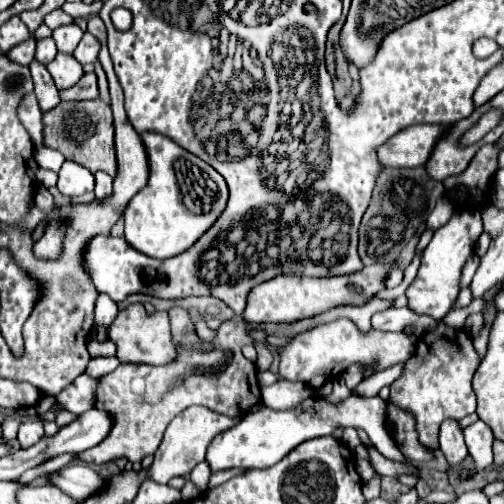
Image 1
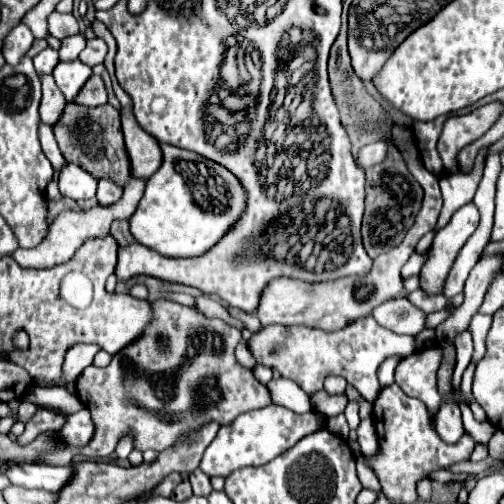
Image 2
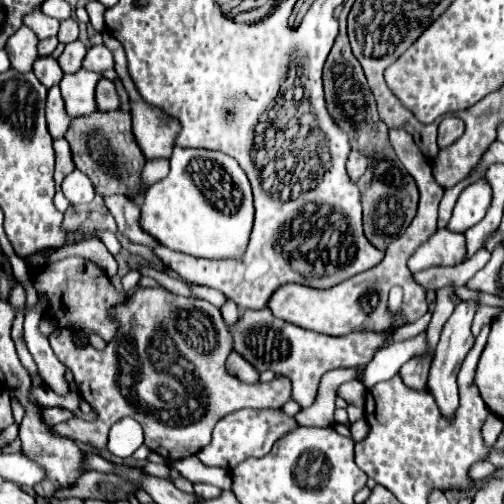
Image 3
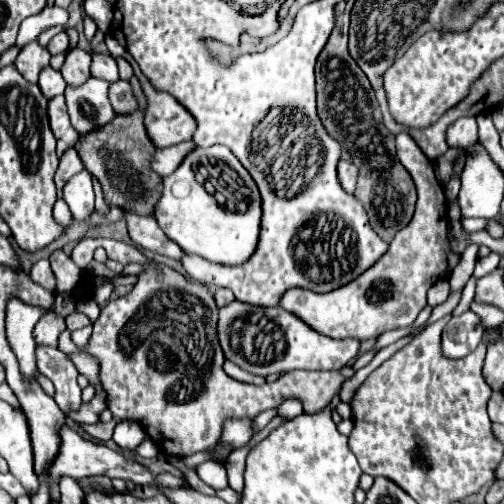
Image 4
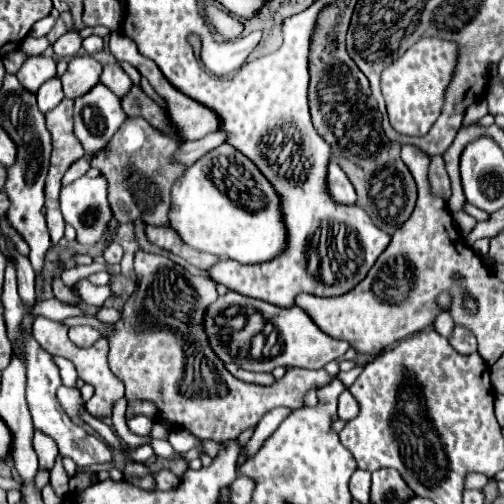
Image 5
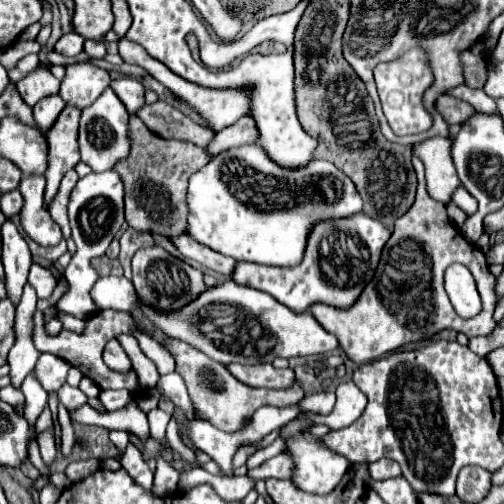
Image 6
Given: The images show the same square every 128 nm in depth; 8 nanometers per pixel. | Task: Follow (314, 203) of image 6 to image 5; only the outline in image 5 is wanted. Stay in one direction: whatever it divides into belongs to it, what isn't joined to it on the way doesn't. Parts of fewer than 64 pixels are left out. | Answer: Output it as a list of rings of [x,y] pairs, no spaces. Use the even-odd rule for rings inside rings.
[[[222,144],[214,148],[212,152],[204,154],[196,164],[186,168],[186,172],[176,180],[172,186],[172,206],[168,212],[170,228],[180,234],[180,238],[200,250],[214,254],[218,258],[230,258],[240,264],[258,264],[272,260],[278,256],[286,246],[286,228],[280,216],[280,200],[270,186],[270,182],[260,174],[260,170],[254,166],[254,184],[258,186],[258,198],[254,196],[254,208],[246,208],[244,204],[232,202],[224,192],[218,190],[218,186],[208,178],[208,168],[218,156],[236,156],[242,162],[248,160],[244,154],[234,150],[228,144]],[[332,160],[328,166],[328,188],[330,188],[330,194],[336,202],[342,202],[342,204],[354,204],[356,202],[354,186],[350,184],[344,170],[340,170],[336,160]]]

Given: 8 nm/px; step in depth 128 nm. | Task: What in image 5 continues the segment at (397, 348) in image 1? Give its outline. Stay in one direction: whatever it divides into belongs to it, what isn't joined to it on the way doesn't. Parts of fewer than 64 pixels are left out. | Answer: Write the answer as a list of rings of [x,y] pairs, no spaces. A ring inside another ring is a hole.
[[[228,292],[226,296],[218,296],[218,300],[208,308],[206,314],[208,314],[204,322],[206,332],[220,360],[222,362],[234,360],[238,366],[242,366],[244,370],[252,370],[252,372],[272,372],[276,366],[324,368],[328,362],[344,356],[350,348],[348,342],[336,340],[324,334],[310,320],[310,316],[298,306],[280,308],[280,306],[272,306],[262,300],[240,296],[238,292]],[[252,318],[262,320],[264,328],[252,338],[248,338],[248,342],[244,342],[240,340],[240,332],[246,328],[248,322],[252,322]],[[276,408],[276,410],[272,410],[272,412],[268,412],[268,414],[258,422],[254,436],[252,436],[250,442],[246,444],[248,456],[252,456],[252,454],[256,452],[256,448],[260,448],[260,446],[264,444],[264,440],[278,428],[278,424],[280,424],[290,412],[292,412],[290,408]]]

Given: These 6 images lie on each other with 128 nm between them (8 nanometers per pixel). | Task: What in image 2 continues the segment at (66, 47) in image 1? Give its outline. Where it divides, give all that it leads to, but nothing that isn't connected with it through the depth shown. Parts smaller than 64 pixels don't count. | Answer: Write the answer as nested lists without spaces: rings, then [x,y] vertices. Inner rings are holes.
[[[76,34],[76,36],[68,36],[68,38],[64,38],[62,40],[62,44],[60,44],[60,60],[76,60],[78,58],[78,54],[82,52],[82,48],[84,48],[84,44],[86,44],[86,38],[82,36],[82,34]]]

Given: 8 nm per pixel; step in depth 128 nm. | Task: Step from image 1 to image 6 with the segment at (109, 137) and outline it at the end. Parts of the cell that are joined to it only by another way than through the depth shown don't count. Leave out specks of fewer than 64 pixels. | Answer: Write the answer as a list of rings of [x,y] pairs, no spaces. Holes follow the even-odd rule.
[[[130,116],[128,136],[130,136],[130,154],[114,168],[124,180],[126,222],[134,230],[158,232],[166,238],[184,234],[186,216],[188,216],[188,206],[186,206],[188,178],[204,164],[208,164],[210,156],[196,144],[180,142],[180,140],[164,140],[156,136],[136,116]]]

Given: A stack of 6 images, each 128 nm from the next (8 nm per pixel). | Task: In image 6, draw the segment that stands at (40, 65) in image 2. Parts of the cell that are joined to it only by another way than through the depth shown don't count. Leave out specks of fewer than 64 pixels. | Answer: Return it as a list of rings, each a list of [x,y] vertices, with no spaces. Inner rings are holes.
[[[60,94],[56,96],[48,96],[44,100],[40,100],[36,106],[34,106],[34,118],[36,118],[36,124],[42,128],[42,132],[48,132],[48,128],[54,124],[56,116],[62,112],[64,108],[64,100]]]

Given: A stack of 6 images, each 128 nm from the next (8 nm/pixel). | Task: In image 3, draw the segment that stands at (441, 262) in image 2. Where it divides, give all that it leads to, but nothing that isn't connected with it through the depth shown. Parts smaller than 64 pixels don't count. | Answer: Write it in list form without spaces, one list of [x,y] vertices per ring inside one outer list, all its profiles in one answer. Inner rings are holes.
[[[480,180],[476,184],[468,186],[460,194],[460,198],[454,206],[452,218],[448,222],[448,230],[464,234],[468,228],[476,226],[484,218],[488,206],[490,206],[490,200],[492,200],[492,190],[488,188],[486,180]]]

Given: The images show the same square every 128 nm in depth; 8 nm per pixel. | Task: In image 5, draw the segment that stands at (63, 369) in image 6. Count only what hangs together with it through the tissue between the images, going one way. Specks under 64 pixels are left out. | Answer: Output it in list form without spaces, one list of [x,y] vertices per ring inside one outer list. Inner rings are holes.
[[[8,262],[6,266],[6,278],[4,278],[4,292],[2,292],[2,306],[4,306],[4,322],[6,322],[6,332],[8,332],[8,340],[14,346],[14,354],[20,356],[26,364],[26,400],[28,400],[28,408],[34,420],[34,428],[40,430],[46,436],[52,436],[52,440],[58,446],[58,454],[62,458],[72,458],[76,462],[78,468],[90,468],[94,464],[106,464],[112,462],[112,450],[98,440],[96,436],[90,436],[82,426],[78,426],[76,422],[72,422],[68,418],[68,414],[64,412],[64,408],[60,406],[60,402],[56,400],[56,388],[62,384],[60,382],[60,374],[58,368],[52,362],[52,356],[46,350],[40,350],[40,344],[36,344],[36,340],[32,338],[32,334],[26,334],[22,328],[22,320],[24,316],[46,316],[46,318],[70,318],[82,316],[82,310],[78,306],[72,304],[64,304],[56,298],[45,300],[28,306],[22,302],[22,298],[18,296],[16,290],[16,270],[14,266]]]

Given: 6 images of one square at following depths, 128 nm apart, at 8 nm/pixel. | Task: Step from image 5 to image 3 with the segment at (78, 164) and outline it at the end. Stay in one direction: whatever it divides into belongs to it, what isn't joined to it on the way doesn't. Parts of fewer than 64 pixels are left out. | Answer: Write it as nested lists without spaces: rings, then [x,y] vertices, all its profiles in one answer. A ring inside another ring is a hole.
[[[64,138],[54,140],[54,152],[56,152],[56,170],[54,170],[54,180],[56,186],[62,184],[64,176],[68,176],[74,170],[74,162],[72,162],[72,154],[70,154],[70,146]]]

